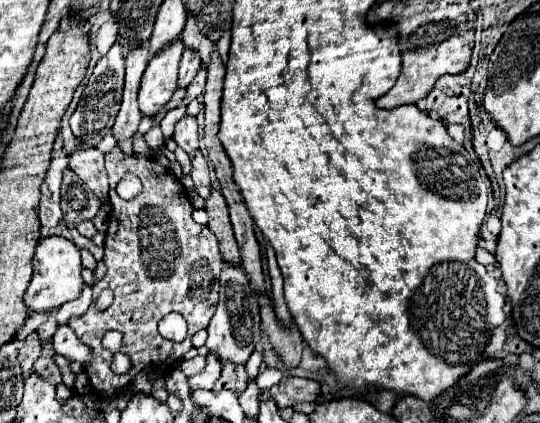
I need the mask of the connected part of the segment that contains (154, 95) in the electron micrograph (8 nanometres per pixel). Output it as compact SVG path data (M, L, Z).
M177 38L177 42L169 42L167 50L159 50L147 64L139 88L139 108L143 114L157 114L171 100L177 88L177 64L183 48L181 38Z

